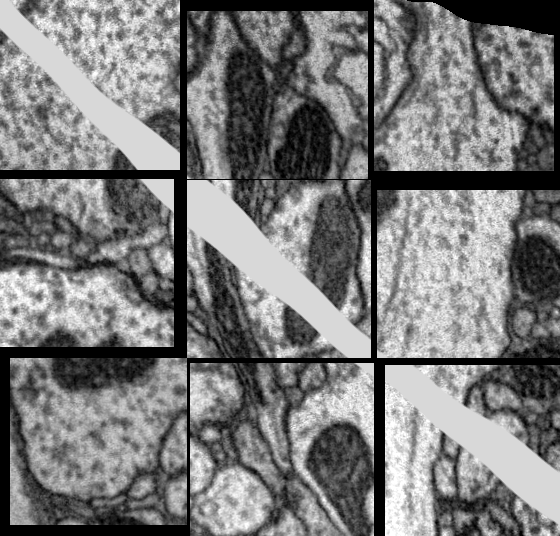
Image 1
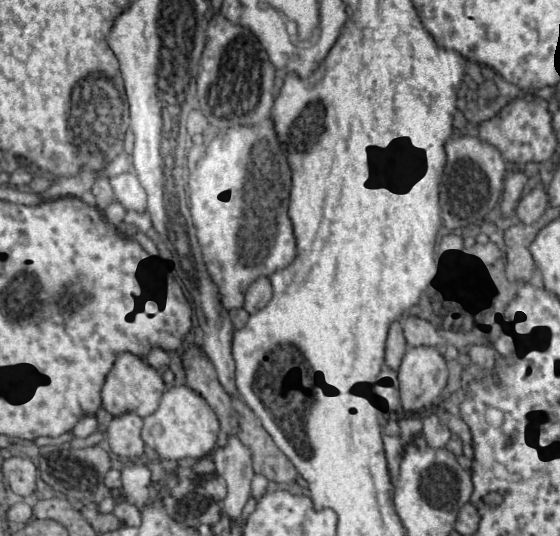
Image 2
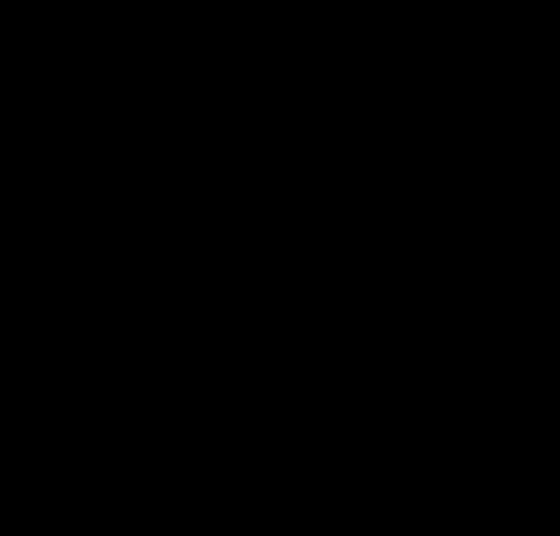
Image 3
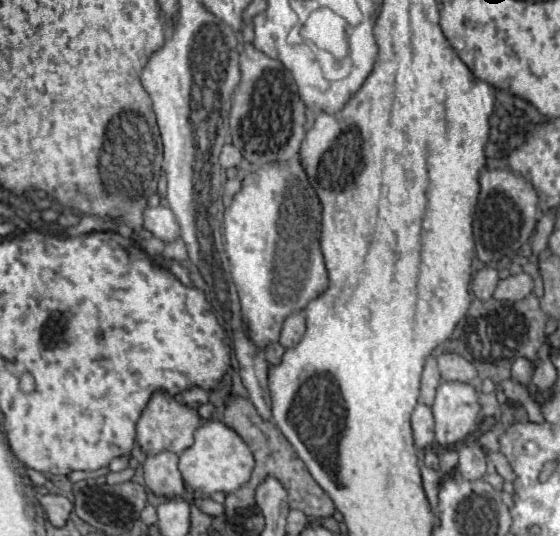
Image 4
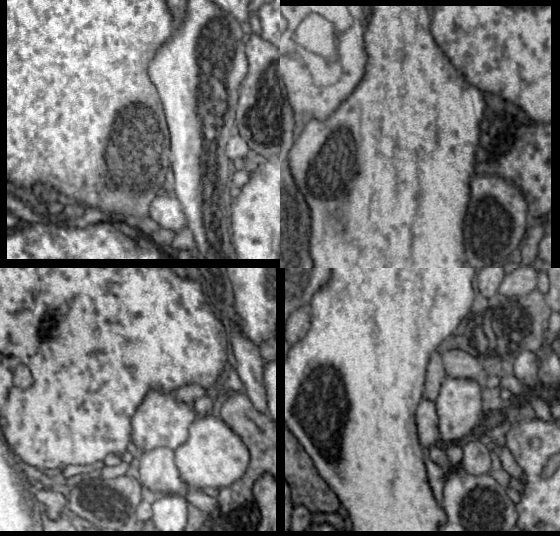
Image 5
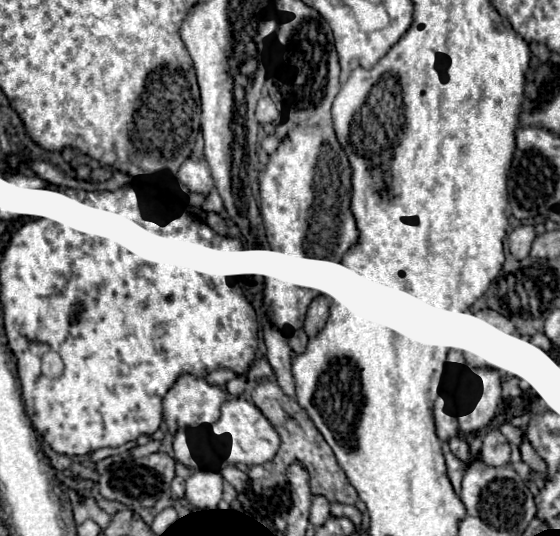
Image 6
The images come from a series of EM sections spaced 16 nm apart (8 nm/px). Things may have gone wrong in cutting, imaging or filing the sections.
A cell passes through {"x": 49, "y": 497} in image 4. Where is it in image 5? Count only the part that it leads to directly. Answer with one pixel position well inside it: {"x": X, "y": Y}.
{"x": 54, "y": 501}

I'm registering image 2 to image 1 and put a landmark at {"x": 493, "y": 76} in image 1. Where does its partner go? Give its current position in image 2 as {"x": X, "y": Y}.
{"x": 429, "y": 16}

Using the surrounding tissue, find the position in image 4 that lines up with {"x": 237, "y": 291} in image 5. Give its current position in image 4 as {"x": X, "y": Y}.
{"x": 241, "y": 297}

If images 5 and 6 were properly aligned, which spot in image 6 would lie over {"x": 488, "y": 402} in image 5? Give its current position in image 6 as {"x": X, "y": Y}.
{"x": 508, "y": 389}

